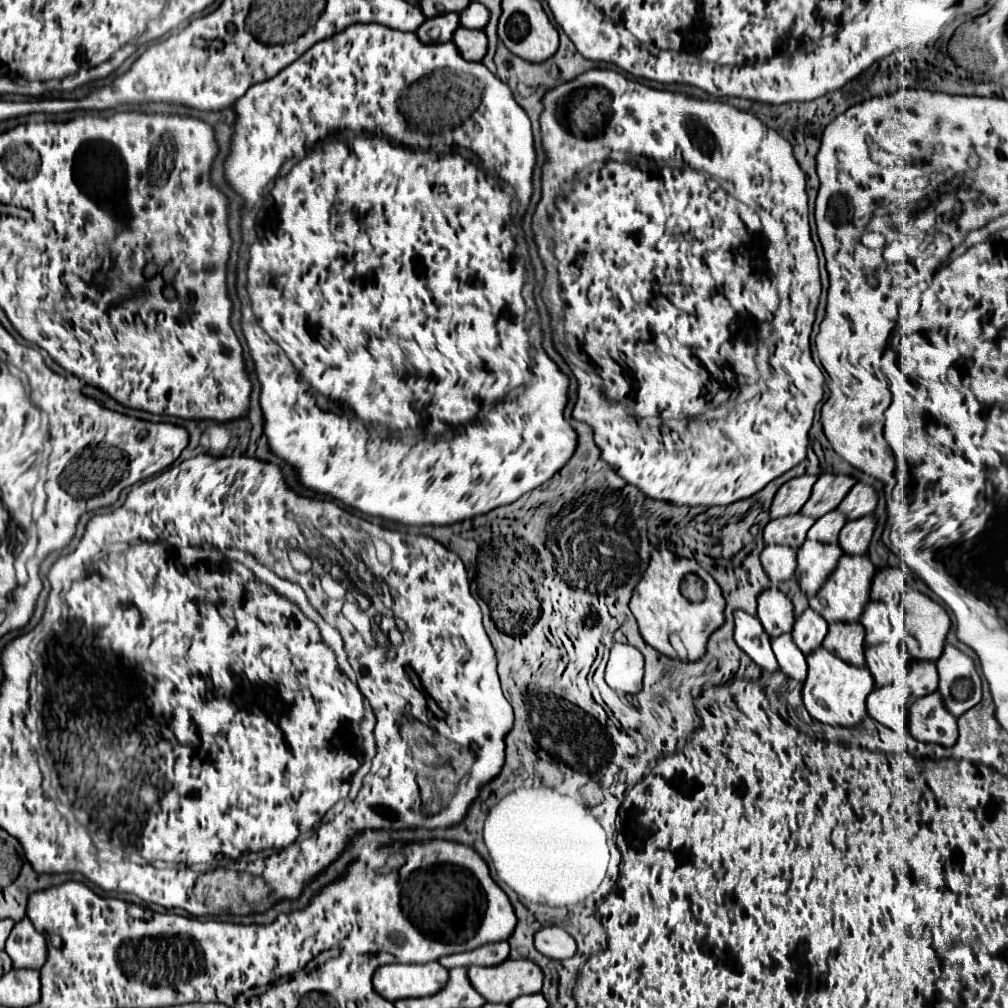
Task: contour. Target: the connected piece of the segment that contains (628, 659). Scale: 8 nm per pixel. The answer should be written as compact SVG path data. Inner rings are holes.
M614 643L606 665L606 683L624 695L636 695L642 689L644 657L642 653L624 643Z

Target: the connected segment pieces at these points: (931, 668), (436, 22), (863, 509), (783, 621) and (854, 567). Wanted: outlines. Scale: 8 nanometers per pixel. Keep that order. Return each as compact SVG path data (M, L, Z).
M914 661L910 663L908 687L914 697L924 697L938 689L938 671L934 661Z
M446 13L446 15L438 15L438 17L434 17L434 19L428 19L420 29L418 29L418 37L424 41L424 43L428 43L428 31L432 29L432 27L440 27L440 41L444 43L444 41L450 41L452 39L452 35L454 35L454 31L460 27L458 25L458 13Z
M856 483L842 499L838 509L846 515L846 519L858 519L862 515L872 515L876 503L878 503L876 491L866 483Z
M770 587L762 595L758 595L758 619L762 621L766 633L774 639L782 633L792 631L794 605L786 593Z
M842 555L834 573L826 579L822 589L810 597L810 607L818 611L828 623L832 621L860 621L866 603L870 601L870 583L876 573L868 555Z

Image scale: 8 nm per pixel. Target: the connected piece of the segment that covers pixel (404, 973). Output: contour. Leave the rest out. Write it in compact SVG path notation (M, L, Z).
M440 963L424 965L384 965L374 973L374 989L388 1001L436 995L448 979L448 969Z

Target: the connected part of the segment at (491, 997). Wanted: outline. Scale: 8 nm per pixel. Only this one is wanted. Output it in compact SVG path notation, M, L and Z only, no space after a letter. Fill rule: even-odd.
M506 959L494 967L468 967L468 977L476 991L490 1003L512 1003L520 995L540 993L542 969L530 959Z

